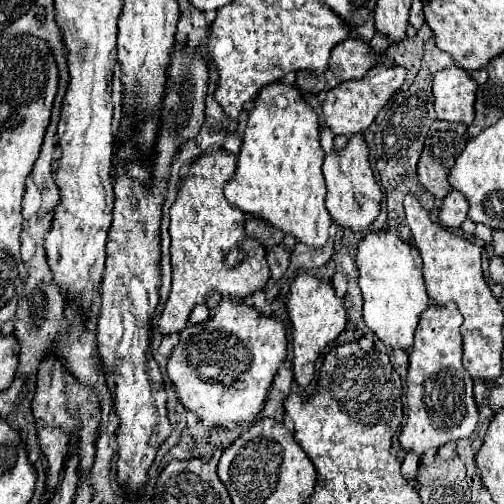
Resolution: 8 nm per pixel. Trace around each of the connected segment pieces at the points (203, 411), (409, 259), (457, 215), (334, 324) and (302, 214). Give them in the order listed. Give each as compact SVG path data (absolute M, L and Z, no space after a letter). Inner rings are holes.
M222 299L220 305L210 309L210 317L204 323L188 323L180 333L166 373L176 387L182 407L210 427L250 423L262 411L272 379L286 361L286 353L288 345L282 321L264 317L246 303L234 305L230 299Z
M396 231L368 233L358 245L356 265L360 271L360 289L364 299L362 319L366 327L374 331L386 347L408 351L414 345L418 319L430 305L422 279L420 253L412 245L404 243Z
M452 189L442 201L440 225L448 227L448 229L460 229L460 225L466 217L468 217L468 201L460 191Z
M302 273L294 279L290 287L290 299L288 299L288 319L292 323L292 351L294 351L294 381L298 387L306 389L314 377L314 365L320 353L344 331L346 327L346 309L342 301L334 295L332 285L322 283L318 277Z
M282 83L266 85L248 113L238 167L224 187L224 195L230 205L292 235L298 243L324 247L332 219L324 207L326 185L322 161L324 151L320 147L320 127L314 109L302 99L298 101L296 87Z

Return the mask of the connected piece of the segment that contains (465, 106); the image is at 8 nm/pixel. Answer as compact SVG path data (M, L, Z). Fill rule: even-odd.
M450 65L434 75L434 109L438 119L470 125L474 119L476 81L458 65Z

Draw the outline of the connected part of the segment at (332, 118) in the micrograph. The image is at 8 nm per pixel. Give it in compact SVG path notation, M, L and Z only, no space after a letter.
M378 63L374 65L360 81L344 81L338 87L330 89L326 93L326 99L322 103L324 111L324 123L332 129L334 135L356 135L362 133L364 129L370 127L370 123L376 119L378 111L384 109L384 105L390 101L396 89L404 83L404 73L406 69L400 65L384 65Z

